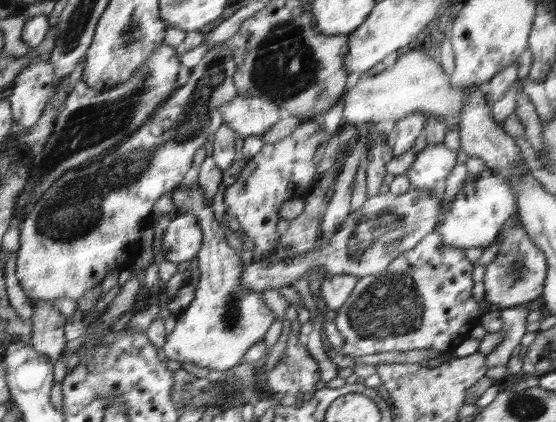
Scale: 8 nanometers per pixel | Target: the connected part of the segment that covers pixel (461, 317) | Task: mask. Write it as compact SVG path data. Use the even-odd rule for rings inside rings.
M433 229L425 237L421 238L413 248L399 254L397 258L391 260L391 263L380 274L371 274L362 278L358 278L356 286L353 288L351 294L346 299L341 307L336 311L337 317L334 321L337 324L337 329L344 337L344 344L341 349L340 357L343 356L355 356L381 354L381 353L393 353L397 351L409 351L409 350L431 350L444 352L453 352L458 345L461 345L465 339L469 339L469 333L473 331L475 325L480 325L479 321L479 305L477 301L471 297L473 293L473 263L469 259L465 259L465 253L461 248L453 249L449 247L443 240L443 237Z

